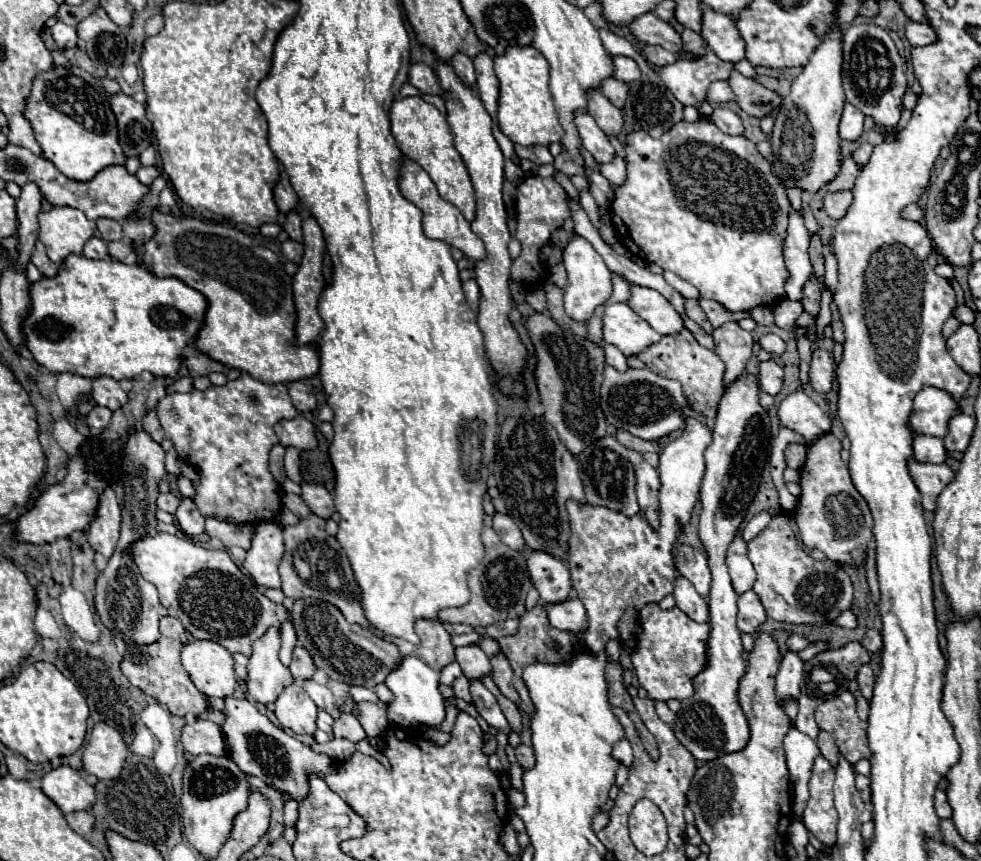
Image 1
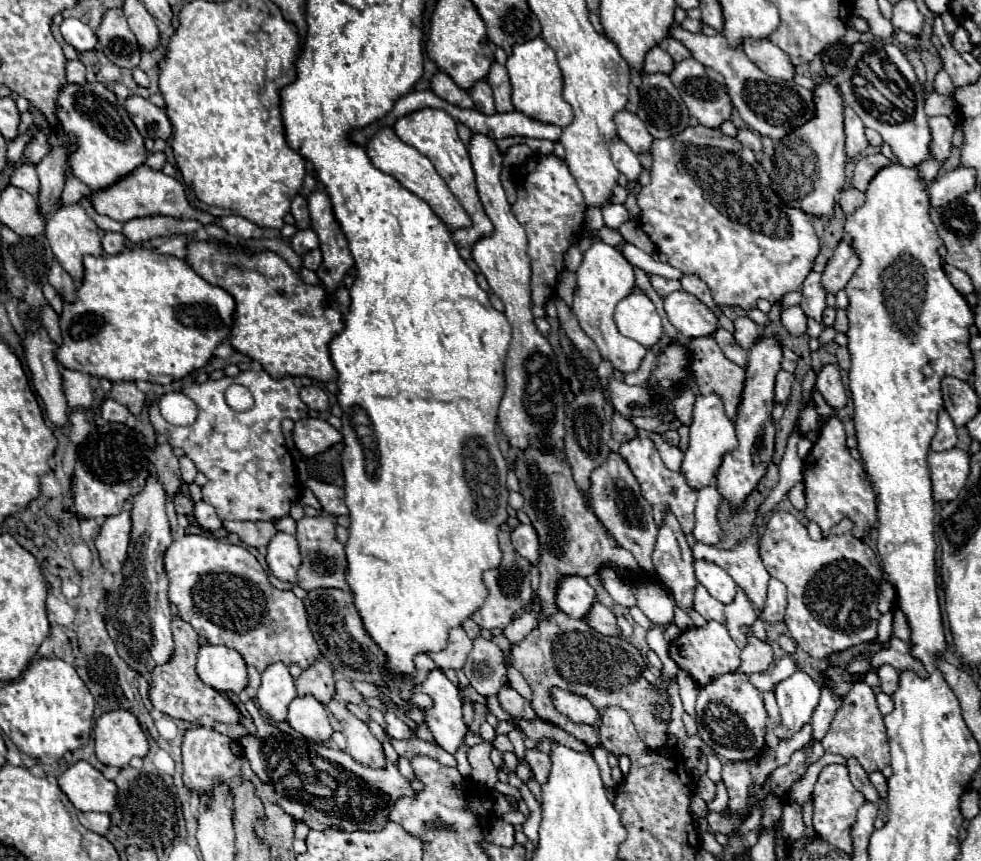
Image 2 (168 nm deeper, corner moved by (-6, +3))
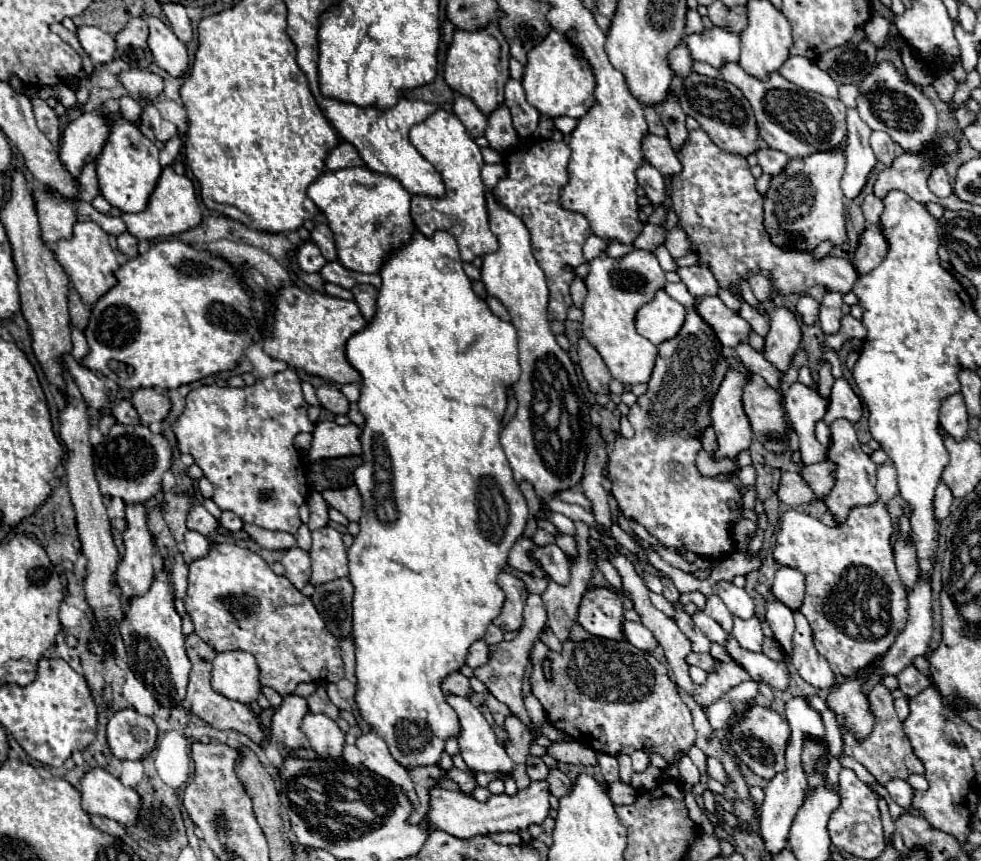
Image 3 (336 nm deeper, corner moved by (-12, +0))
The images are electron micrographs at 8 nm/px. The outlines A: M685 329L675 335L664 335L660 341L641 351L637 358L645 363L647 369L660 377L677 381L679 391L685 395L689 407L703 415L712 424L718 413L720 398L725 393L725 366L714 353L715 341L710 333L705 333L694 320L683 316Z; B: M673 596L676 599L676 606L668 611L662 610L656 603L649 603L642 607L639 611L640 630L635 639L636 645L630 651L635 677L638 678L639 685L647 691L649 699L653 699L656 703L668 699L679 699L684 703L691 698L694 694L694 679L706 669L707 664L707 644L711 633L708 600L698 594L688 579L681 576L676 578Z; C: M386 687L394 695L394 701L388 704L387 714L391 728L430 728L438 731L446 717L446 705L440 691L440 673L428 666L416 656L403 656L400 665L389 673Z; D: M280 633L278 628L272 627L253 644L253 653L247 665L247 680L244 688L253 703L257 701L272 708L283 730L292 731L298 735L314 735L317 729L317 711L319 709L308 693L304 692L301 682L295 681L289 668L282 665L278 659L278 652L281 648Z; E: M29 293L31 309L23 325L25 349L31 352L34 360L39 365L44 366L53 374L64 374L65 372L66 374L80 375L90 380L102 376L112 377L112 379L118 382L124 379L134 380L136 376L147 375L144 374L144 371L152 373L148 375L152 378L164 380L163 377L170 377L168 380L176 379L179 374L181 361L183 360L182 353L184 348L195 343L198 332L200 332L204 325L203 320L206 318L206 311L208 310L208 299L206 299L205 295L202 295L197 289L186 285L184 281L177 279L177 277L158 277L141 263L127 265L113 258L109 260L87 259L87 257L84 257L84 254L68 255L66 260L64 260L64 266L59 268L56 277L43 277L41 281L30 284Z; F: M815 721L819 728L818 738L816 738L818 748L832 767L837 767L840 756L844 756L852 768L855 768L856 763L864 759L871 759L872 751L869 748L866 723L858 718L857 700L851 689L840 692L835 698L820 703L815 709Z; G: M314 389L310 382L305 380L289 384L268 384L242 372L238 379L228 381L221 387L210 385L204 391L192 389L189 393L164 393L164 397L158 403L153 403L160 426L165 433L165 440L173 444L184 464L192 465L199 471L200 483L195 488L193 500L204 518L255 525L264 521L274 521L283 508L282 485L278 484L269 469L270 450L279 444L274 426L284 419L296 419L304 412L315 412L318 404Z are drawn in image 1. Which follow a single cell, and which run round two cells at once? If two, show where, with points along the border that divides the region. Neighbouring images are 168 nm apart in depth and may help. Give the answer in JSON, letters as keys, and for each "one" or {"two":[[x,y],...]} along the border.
{"A":{"two":[[685,329],[687,328],[704,347],[712,350]]},"B":{"two":[[675,607],[677,606],[693,620],[708,622]]},"C":"one","D":{"two":[[295,682],[292,682],[277,697],[272,707]]},"E":"one","F":{"two":[[819,730],[826,730],[833,737],[841,755]]},"G":{"two":[[287,384],[286,388],[291,403],[300,414]]}}

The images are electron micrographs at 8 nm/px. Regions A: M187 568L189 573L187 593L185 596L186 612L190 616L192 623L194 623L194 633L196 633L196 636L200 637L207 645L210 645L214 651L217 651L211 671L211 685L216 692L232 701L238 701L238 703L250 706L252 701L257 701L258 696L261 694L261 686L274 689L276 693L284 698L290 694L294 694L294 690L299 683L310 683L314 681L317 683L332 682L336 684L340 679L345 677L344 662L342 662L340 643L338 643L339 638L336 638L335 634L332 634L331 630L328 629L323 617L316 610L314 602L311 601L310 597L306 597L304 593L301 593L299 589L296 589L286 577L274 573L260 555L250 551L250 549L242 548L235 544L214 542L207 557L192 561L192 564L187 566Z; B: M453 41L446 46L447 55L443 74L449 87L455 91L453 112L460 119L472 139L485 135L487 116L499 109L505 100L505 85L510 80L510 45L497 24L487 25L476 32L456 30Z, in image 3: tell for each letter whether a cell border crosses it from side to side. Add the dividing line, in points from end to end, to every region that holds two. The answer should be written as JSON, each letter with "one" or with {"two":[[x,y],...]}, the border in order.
{"A":{"two":[[217,653],[227,650],[244,650],[249,652],[256,661],[261,685]]},"B":{"two":[[455,94],[458,93],[466,96],[486,116]]}}

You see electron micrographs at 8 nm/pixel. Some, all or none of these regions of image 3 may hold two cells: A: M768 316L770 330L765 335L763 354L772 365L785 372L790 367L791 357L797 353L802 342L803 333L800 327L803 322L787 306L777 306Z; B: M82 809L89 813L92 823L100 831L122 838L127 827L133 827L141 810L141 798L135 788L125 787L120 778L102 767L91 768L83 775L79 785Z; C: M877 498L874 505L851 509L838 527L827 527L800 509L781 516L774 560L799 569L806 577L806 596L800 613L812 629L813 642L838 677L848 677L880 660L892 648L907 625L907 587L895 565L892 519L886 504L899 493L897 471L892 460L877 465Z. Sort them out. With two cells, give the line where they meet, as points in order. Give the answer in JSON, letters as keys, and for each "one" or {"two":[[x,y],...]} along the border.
{"A":"one","B":{"two":[[91,816],[93,814],[106,816],[116,820],[125,828]]},"C":"one"}

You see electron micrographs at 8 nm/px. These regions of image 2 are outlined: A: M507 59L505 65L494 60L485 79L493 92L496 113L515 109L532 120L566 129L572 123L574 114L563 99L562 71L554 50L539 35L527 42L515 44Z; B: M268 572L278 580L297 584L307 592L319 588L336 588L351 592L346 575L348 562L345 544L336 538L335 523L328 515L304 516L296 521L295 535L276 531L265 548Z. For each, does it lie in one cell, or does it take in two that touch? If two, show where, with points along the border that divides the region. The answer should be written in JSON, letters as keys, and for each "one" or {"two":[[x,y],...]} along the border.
{"A":{"two":[[505,65],[511,88],[511,103],[515,108]]},"B":{"two":[[295,535],[298,553],[301,558],[296,571],[295,583]]}}

